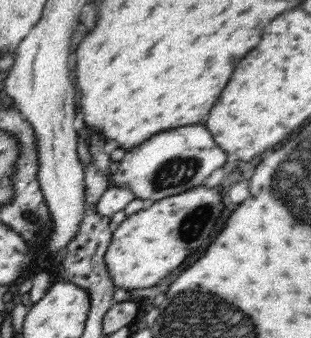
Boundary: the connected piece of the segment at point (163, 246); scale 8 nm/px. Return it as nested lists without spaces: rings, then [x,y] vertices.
[[[197,186],[186,192],[164,197],[149,208],[130,215],[113,230],[113,237],[104,253],[107,271],[115,289],[135,290],[157,285],[175,271],[197,249],[209,243],[217,221],[225,211],[221,186]]]

